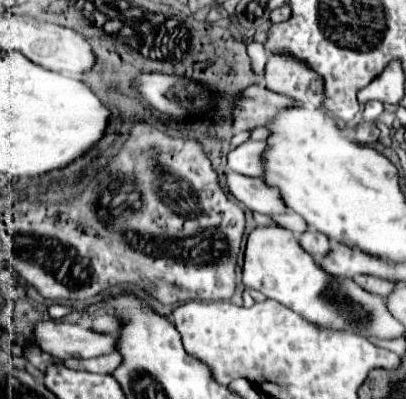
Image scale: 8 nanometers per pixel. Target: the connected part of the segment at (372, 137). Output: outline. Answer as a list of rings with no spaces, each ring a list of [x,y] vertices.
[[[358,127],[356,131],[358,131],[358,139],[356,139],[356,141],[362,143],[362,145],[374,143],[374,141],[376,141],[376,135],[380,135],[378,127]]]

